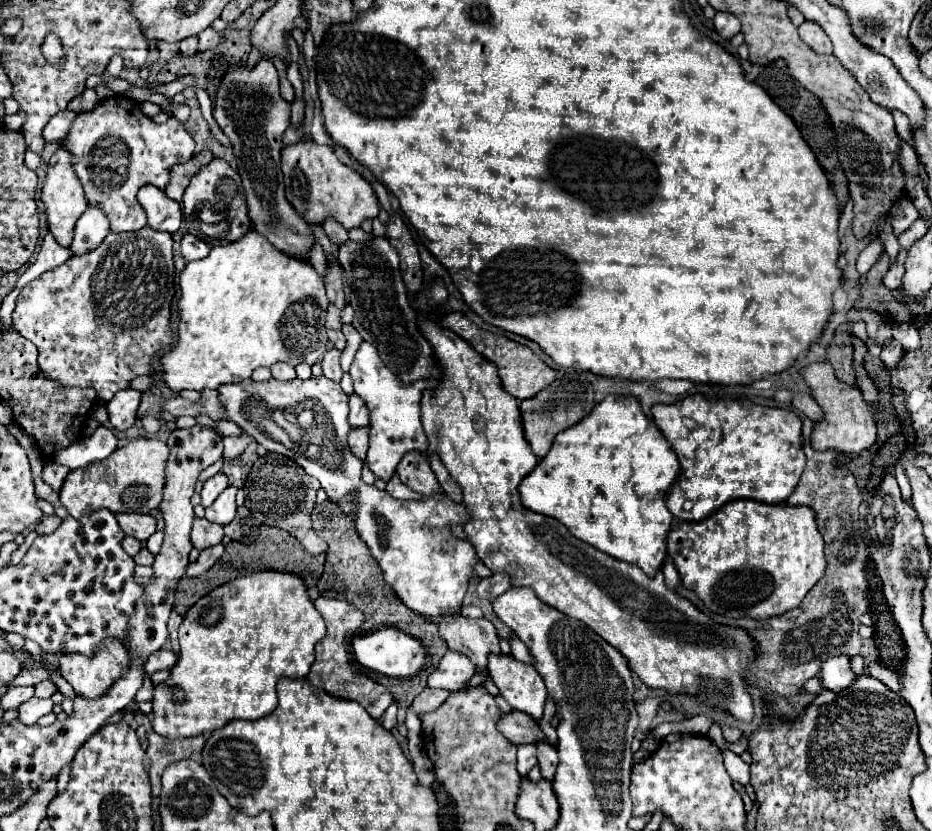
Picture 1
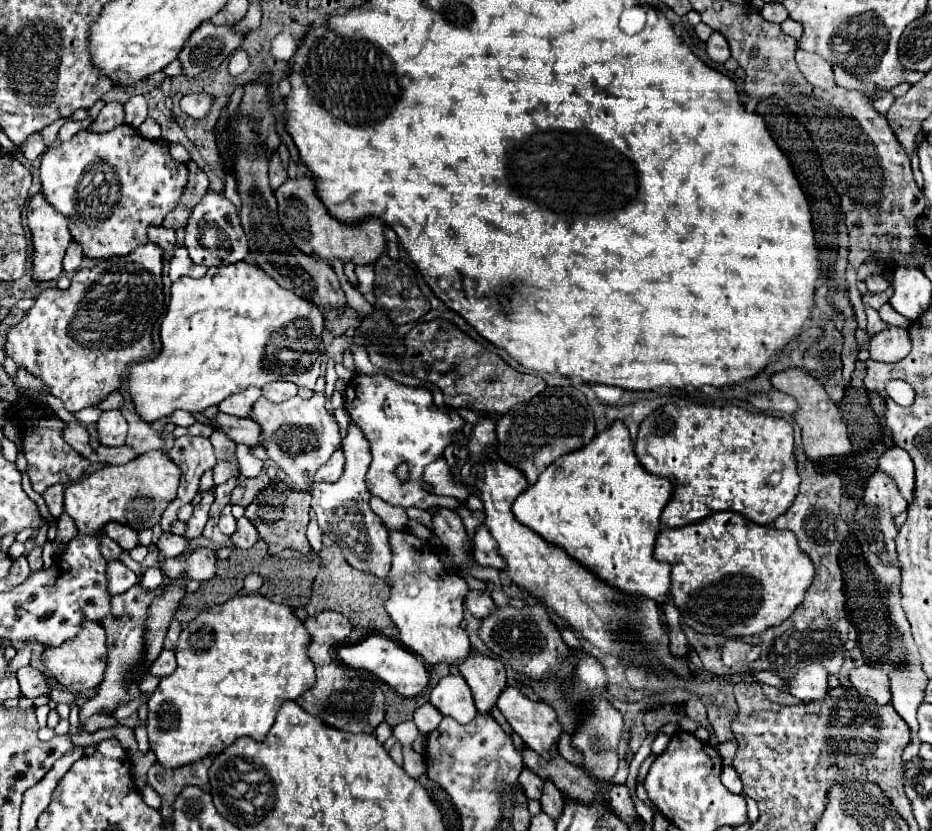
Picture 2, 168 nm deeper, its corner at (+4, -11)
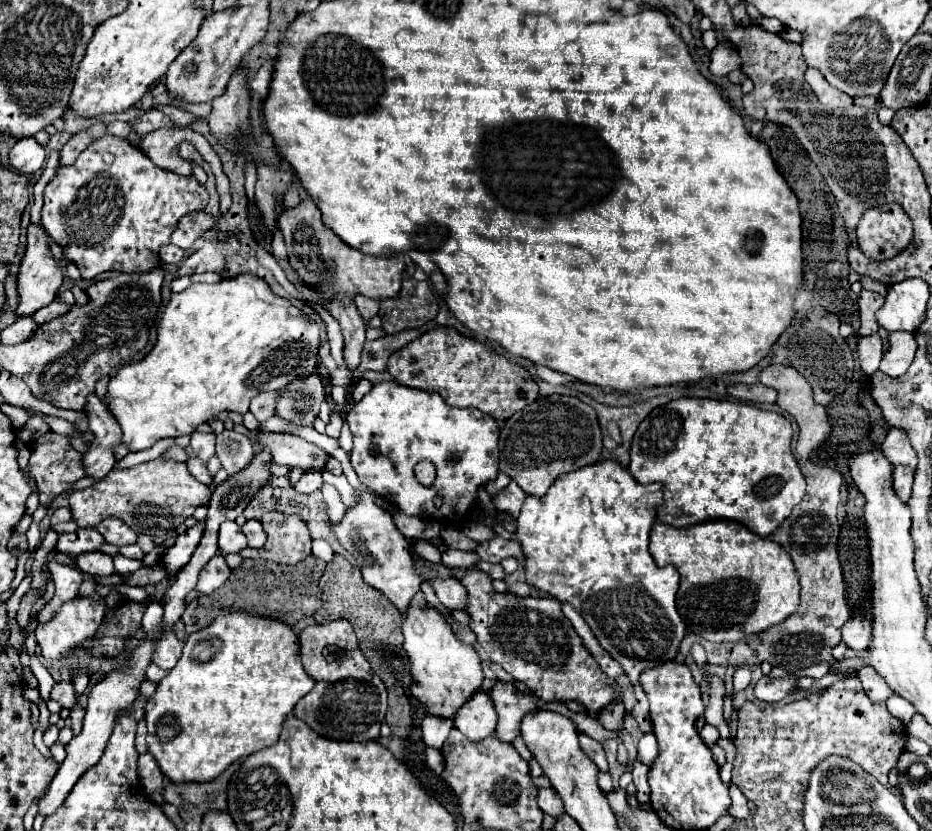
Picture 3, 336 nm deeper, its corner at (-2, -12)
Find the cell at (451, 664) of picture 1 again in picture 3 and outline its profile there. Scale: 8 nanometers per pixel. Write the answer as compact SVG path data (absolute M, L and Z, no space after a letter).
M483 690L477 692L471 700L467 700L461 706L461 712L457 712L455 728L461 730L471 742L481 742L487 736L495 732L497 726L497 712L493 706L493 700Z

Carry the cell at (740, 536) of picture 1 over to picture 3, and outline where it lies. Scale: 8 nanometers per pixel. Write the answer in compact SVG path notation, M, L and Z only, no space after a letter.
M715 520L689 528L673 528L655 522L651 528L649 552L657 564L673 564L681 576L677 590L677 608L687 624L687 630L709 642L741 642L749 634L759 634L765 628L783 622L799 606L799 584L793 572L793 562L785 550L771 538L761 538L745 526L731 520Z

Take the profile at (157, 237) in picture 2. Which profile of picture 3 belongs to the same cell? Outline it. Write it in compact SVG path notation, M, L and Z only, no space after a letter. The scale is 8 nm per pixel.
M165 244L159 250L159 258L163 264L179 264L183 260L183 254L185 252L181 252L181 248L177 248L173 244Z

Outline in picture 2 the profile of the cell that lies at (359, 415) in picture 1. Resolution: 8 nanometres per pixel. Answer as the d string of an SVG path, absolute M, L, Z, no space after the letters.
M353 421L349 423L341 449L345 451L347 457L343 475L339 477L339 481L331 485L313 485L311 507L317 515L323 533L327 533L341 547L345 559L353 567L361 571L371 571L373 575L387 579L387 571L391 569L391 547L387 541L387 529L381 523L381 519L371 511L369 507L371 493L365 487L365 473L371 463L371 453L369 453L367 439L363 437L363 431Z

